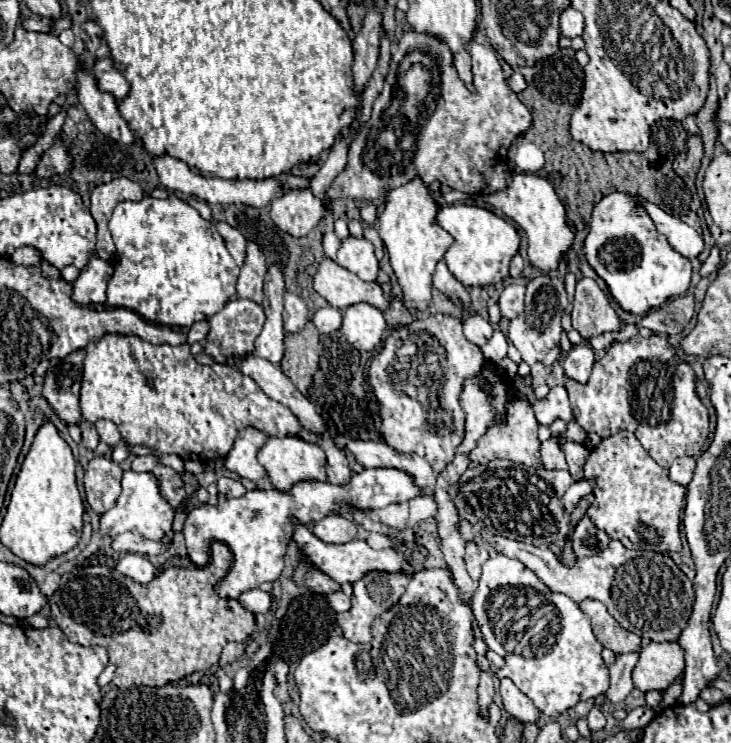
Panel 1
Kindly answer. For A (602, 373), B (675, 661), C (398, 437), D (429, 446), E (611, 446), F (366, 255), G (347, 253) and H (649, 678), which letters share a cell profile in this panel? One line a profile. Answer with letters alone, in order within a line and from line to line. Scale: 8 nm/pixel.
A
B H
C D
E
F G

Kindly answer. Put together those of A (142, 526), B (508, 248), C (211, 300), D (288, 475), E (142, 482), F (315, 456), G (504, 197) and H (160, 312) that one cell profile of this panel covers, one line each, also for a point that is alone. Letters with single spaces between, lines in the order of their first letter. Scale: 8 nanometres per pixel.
A E
B
C H
D F
G

